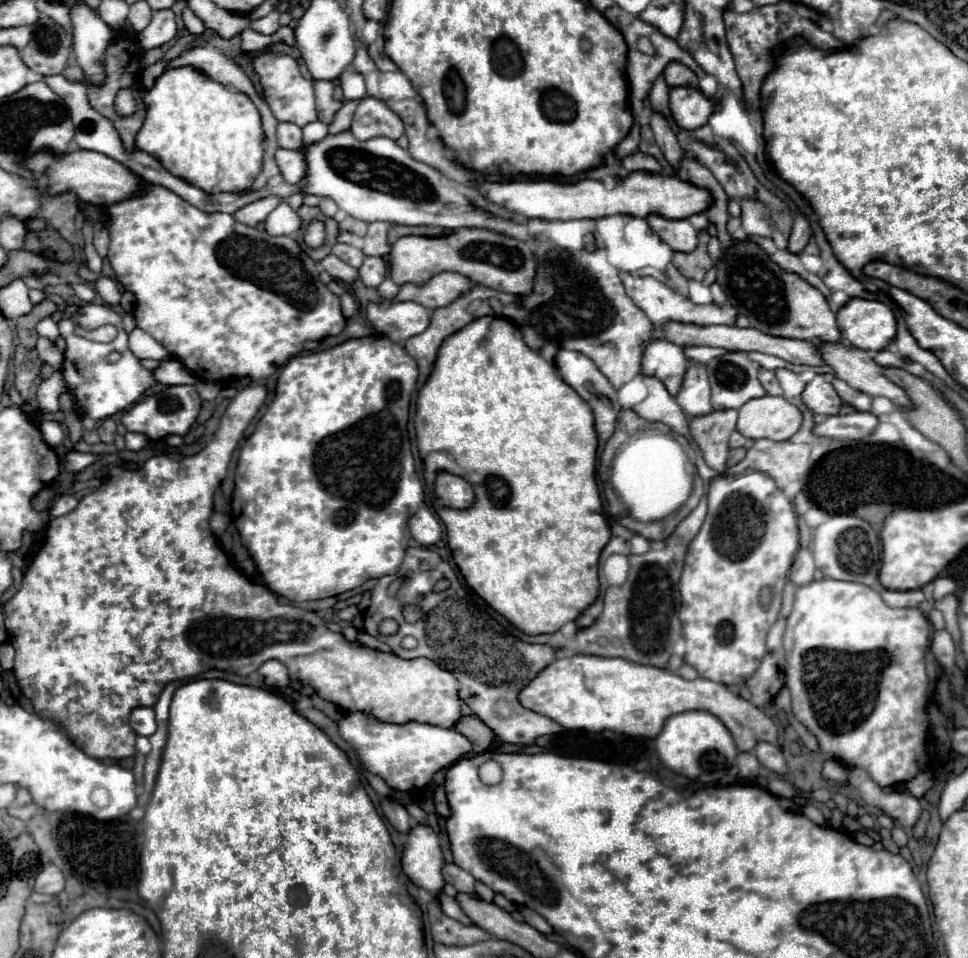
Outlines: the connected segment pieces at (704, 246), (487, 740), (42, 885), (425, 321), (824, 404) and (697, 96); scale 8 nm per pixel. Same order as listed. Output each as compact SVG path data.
M706 229L700 231L698 235L698 247L690 253L682 253L676 251L672 265L686 277L686 279L696 279L702 281L706 271L712 269L712 257L708 255L708 241L710 241L710 233Z
M470 715L470 717L460 717L458 723L454 725L454 729L460 733L460 735L466 735L466 739L470 739L472 743L472 751L476 753L482 753L486 751L490 745L492 745L492 739L494 739L494 733L490 727L486 727L478 717Z
M46 865L44 871L36 877L34 891L38 893L48 893L48 895L58 895L66 887L66 877L56 865Z
M398 301L392 305L370 303L366 313L374 329L396 343L420 335L430 325L430 309L414 301Z
M816 375L804 389L802 399L806 407L816 415L838 415L842 407L842 399L834 391L832 383L824 379L824 375Z
M674 87L670 91L670 111L682 129L698 129L708 123L714 113L714 99L706 97L700 89Z

